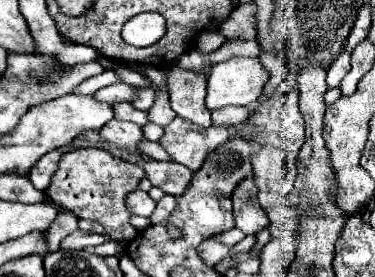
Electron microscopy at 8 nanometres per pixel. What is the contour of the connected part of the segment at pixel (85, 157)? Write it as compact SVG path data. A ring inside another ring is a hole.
M85 148L85 150L73 150L67 152L59 160L59 168L55 170L49 188L45 190L45 196L51 198L61 208L73 212L79 218L85 220L97 220L105 226L105 234L113 240L133 240L137 230L129 224L131 212L127 210L125 198L129 192L137 190L139 182L143 180L145 172L137 164L119 160L111 156L105 150L97 148Z

